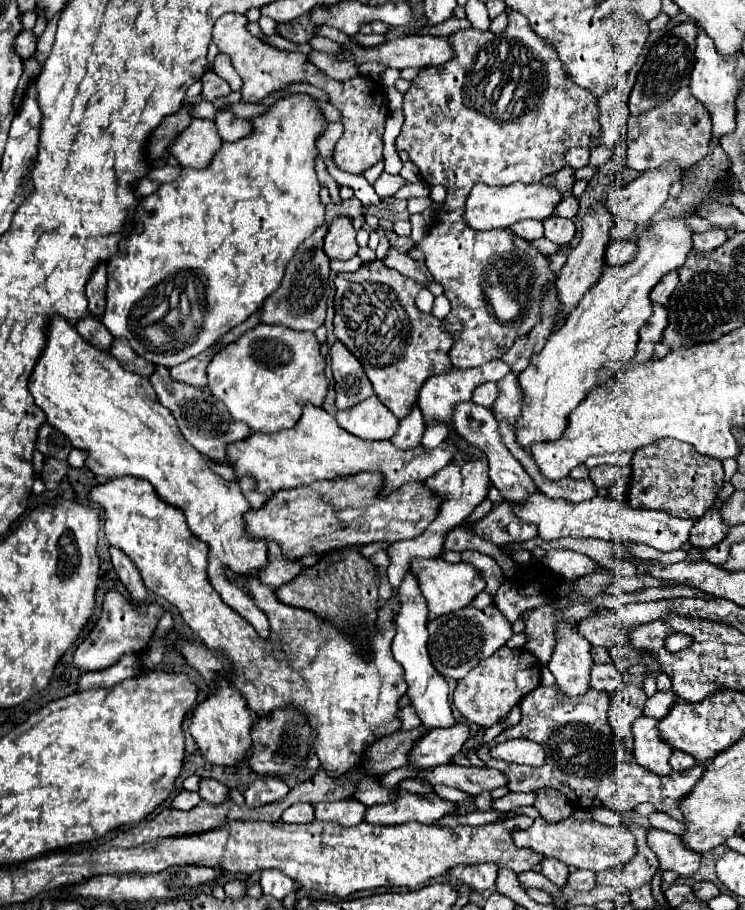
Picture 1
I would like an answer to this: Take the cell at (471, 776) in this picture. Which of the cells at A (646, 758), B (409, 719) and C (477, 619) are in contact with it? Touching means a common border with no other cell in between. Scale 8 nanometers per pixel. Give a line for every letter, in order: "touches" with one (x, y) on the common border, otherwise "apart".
A: apart
B: apart
C: apart

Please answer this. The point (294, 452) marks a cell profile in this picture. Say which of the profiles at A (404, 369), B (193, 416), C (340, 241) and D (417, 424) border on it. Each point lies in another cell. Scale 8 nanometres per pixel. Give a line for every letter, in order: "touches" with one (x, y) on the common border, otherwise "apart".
A: apart
B: touches (231, 443)
C: apart
D: touches (402, 448)

